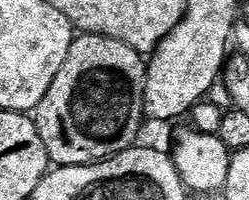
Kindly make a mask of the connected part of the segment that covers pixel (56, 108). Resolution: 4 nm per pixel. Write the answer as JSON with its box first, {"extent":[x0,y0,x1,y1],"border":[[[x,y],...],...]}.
{"extent":[34,34,146,166],"border":[[[101,34],[76,36],[61,70],[53,78],[49,91],[34,111],[34,121],[46,144],[49,159],[56,166],[89,166],[129,149],[137,141],[132,126],[132,97],[144,89],[146,62],[140,53],[124,42]]]}

